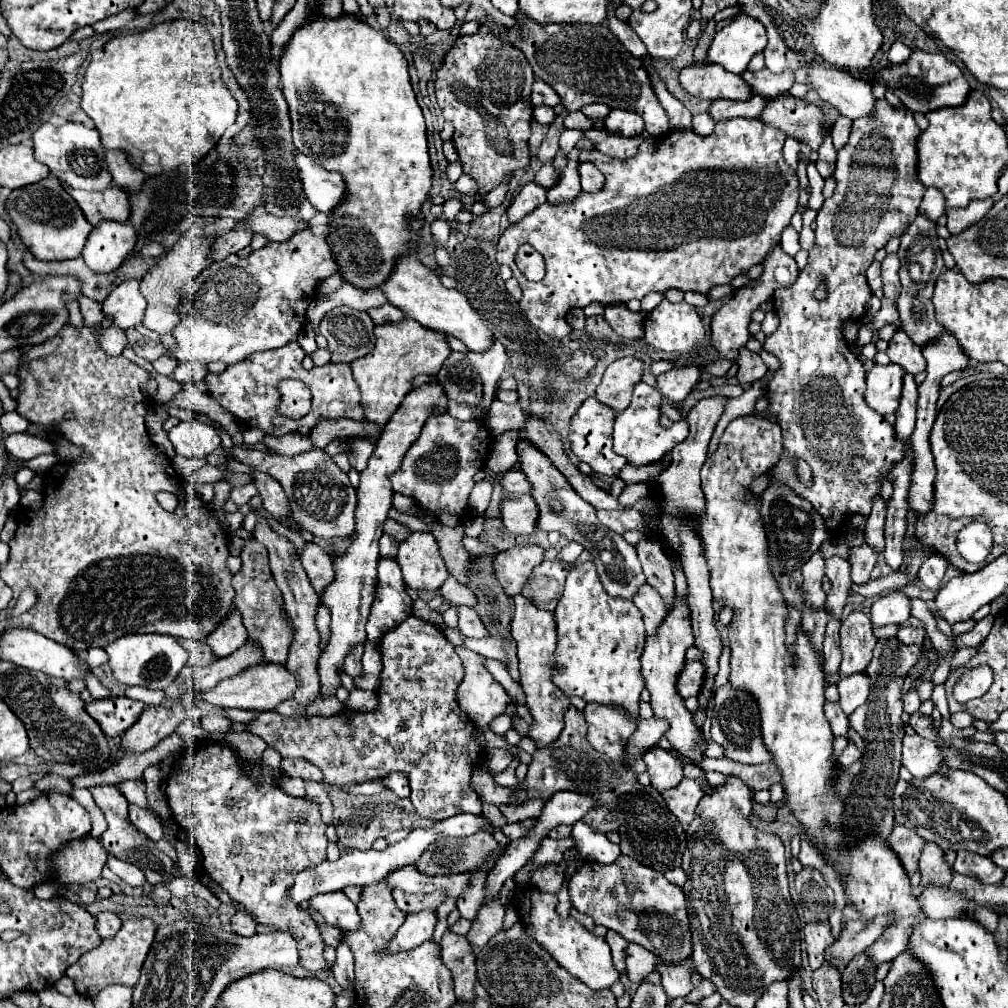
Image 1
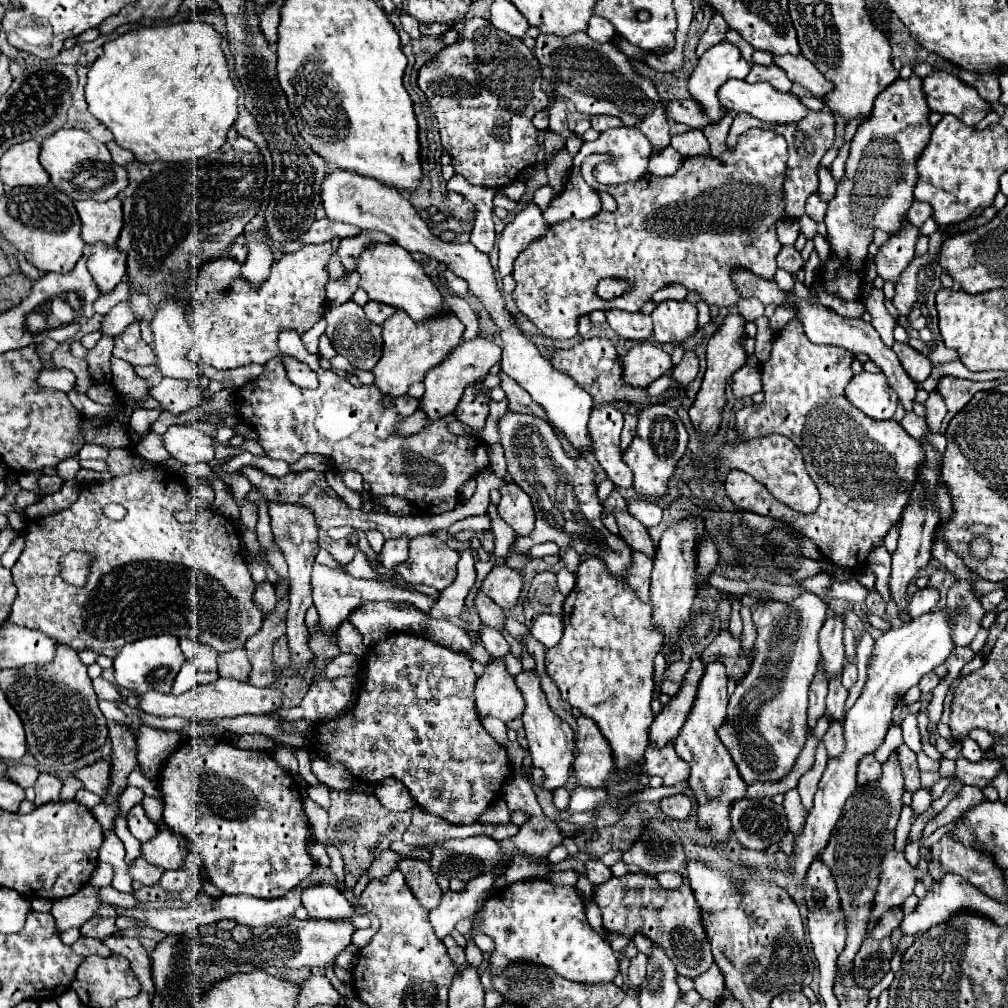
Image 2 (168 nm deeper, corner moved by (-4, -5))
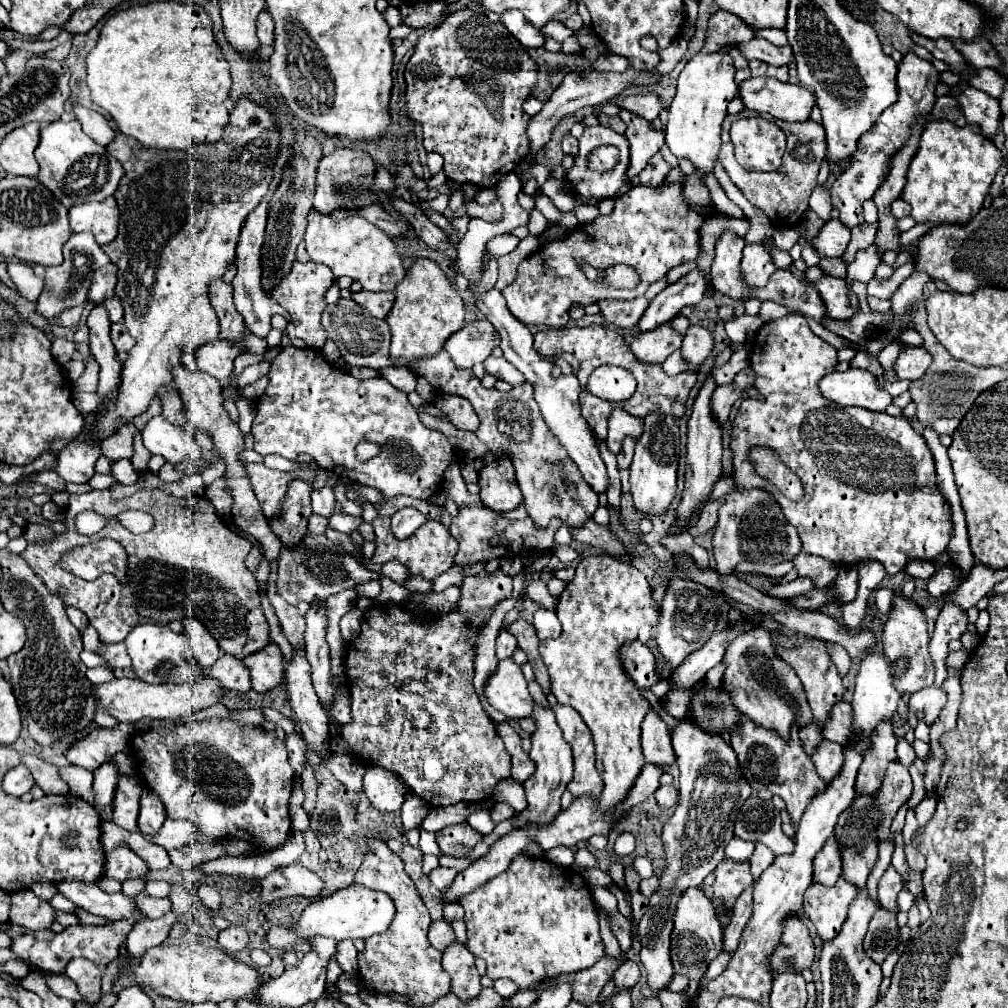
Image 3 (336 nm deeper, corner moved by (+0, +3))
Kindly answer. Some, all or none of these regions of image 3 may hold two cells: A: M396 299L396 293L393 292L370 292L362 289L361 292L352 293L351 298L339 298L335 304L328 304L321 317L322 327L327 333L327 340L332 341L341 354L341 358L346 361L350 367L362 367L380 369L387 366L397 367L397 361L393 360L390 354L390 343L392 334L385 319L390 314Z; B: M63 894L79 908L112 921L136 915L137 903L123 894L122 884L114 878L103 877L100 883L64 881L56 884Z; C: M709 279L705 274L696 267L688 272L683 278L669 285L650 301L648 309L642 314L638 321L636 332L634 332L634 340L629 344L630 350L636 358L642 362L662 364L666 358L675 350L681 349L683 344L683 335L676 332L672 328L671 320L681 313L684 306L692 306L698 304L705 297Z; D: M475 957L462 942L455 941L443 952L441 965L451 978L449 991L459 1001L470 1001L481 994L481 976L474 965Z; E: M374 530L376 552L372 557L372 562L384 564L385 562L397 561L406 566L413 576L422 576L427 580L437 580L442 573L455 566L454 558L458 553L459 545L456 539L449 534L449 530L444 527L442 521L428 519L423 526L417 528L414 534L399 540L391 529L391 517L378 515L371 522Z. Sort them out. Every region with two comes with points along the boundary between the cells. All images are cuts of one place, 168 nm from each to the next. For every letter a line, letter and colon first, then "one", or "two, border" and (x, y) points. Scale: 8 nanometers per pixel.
A: two, border (352, 297), (374, 317), (384, 320)
B: two, border (98, 883), (97, 885), (106, 892), (120, 891)
C: two, border (670, 322), (666, 321), (647, 331), (637, 331)
D: one
E: one

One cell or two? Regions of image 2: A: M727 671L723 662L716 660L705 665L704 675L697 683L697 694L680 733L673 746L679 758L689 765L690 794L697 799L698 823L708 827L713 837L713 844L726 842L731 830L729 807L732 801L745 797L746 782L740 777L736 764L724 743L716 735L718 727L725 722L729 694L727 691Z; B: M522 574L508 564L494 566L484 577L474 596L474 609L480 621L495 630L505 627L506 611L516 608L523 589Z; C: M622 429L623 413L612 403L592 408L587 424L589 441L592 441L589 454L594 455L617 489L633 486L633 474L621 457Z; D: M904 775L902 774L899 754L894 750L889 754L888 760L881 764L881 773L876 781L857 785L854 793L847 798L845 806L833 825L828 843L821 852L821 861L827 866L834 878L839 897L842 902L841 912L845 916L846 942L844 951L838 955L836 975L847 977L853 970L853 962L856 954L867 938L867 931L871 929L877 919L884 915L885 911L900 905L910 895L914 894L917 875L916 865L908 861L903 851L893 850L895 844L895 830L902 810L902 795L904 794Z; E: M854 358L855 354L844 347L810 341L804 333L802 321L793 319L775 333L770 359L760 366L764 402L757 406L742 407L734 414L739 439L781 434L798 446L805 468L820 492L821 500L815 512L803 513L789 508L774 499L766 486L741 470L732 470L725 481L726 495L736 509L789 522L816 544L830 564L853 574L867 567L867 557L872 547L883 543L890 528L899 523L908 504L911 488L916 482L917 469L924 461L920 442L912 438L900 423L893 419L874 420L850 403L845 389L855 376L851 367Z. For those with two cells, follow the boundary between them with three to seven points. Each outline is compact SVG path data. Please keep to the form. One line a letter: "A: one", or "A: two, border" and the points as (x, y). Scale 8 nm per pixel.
A: one
B: two, border (481, 587), (480, 589), (483, 593), (506, 610)
C: one
D: two, border (892, 850), (890, 849), (882, 858), (879, 882), (867, 925), (868, 929)
E: one

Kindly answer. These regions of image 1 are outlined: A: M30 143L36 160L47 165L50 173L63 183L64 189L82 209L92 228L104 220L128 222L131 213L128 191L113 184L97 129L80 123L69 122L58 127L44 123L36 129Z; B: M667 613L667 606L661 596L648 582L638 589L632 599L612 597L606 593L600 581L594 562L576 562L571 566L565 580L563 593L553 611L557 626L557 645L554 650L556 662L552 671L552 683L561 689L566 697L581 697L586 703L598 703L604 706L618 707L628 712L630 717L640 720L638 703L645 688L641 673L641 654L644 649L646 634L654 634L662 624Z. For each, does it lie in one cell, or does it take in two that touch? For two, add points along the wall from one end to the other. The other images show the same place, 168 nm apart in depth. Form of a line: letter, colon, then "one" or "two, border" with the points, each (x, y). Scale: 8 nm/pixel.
A: two, border (63, 184), (66, 183), (74, 188), (92, 191), (103, 190), (113, 185)
B: two, border (631, 600), (642, 616), (646, 633)

